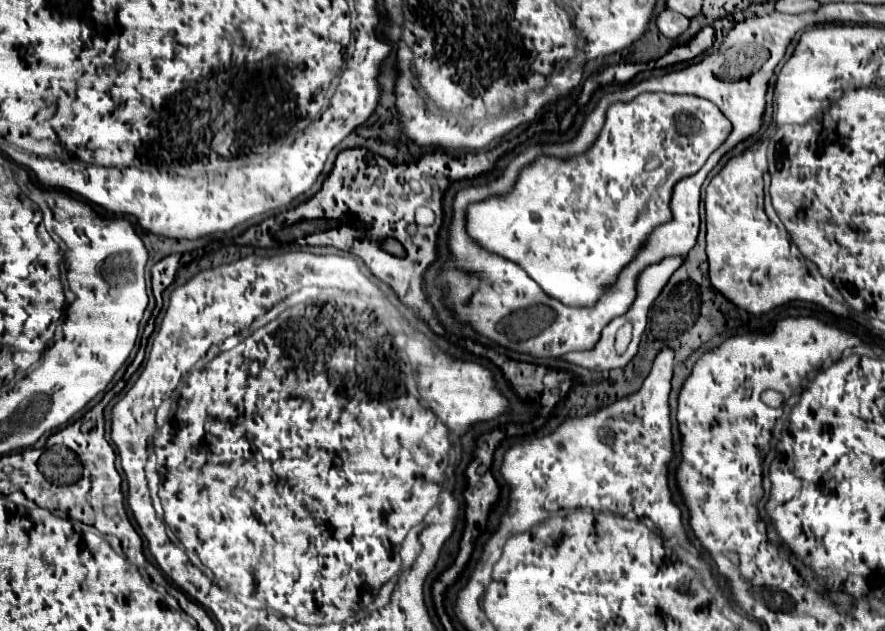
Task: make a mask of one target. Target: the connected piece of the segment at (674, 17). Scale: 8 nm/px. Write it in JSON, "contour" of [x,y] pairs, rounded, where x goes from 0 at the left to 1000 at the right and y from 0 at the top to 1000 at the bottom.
{"contour":[[[750,16],[744,25],[744,44],[753,60],[764,63],[780,44],[780,32],[775,25],[768,25],[768,22],[759,19],[759,16]]]}

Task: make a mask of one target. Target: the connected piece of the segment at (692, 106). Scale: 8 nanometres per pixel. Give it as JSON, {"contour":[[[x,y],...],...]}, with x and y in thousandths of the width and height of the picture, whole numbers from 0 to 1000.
{"contour":[[[723,149],[721,155],[716,155],[714,162],[707,162],[707,165],[692,165],[687,171],[687,181],[685,181],[685,197],[682,197],[682,206],[678,209],[676,222],[669,228],[669,235],[660,244],[660,247],[651,247],[651,250],[644,250],[644,254],[633,254],[633,250],[621,250],[621,247],[612,247],[608,250],[601,263],[592,266],[581,301],[572,311],[565,311],[565,314],[554,314],[554,317],[545,317],[540,323],[533,323],[529,330],[529,339],[527,339],[527,361],[529,361],[529,371],[545,390],[549,390],[551,396],[588,418],[597,437],[601,444],[606,444],[612,460],[642,482],[642,485],[669,485],[676,469],[682,463],[682,450],[692,450],[698,437],[698,431],[719,406],[719,396],[725,390],[725,384],[730,380],[730,374],[737,368],[739,358],[757,349],[757,311],[759,311],[759,295],[773,282],[773,279],[782,279],[786,276],[793,260],[800,254],[800,247],[814,235],[814,228],[818,228],[818,222],[825,216],[825,203],[827,197],[820,190],[820,184],[809,171],[809,165],[805,165],[802,158],[795,158],[795,155],[789,155],[789,152],[759,152],[759,149]]]}

